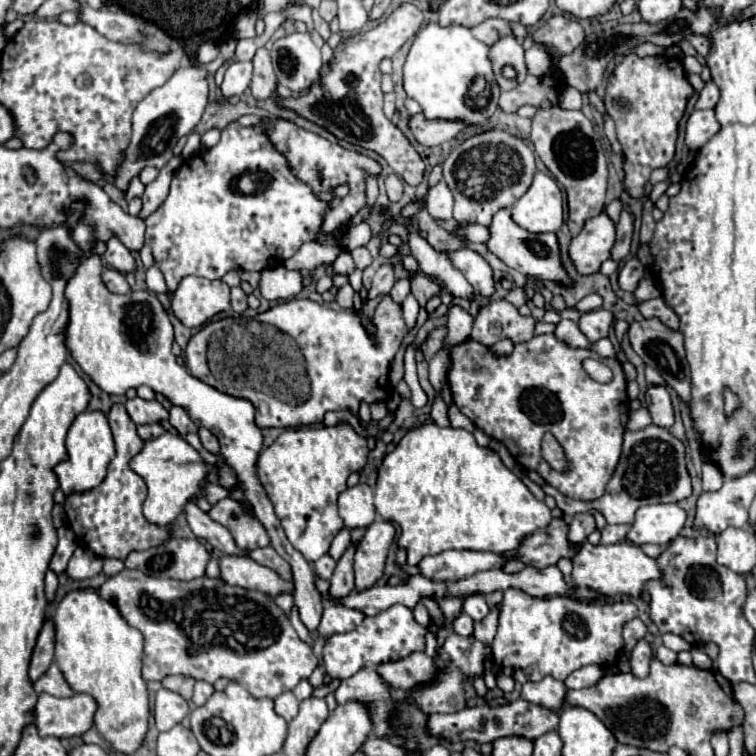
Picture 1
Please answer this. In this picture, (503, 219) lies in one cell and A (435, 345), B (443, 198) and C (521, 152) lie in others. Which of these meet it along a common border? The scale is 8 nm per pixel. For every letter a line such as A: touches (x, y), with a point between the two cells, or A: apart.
A: apart
B: apart
C: touches (496, 212)

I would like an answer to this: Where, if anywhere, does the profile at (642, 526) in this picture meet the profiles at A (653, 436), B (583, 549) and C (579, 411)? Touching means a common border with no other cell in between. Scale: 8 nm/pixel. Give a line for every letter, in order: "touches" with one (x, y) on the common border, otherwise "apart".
A: touches (651, 504)
B: touches (632, 543)
C: apart

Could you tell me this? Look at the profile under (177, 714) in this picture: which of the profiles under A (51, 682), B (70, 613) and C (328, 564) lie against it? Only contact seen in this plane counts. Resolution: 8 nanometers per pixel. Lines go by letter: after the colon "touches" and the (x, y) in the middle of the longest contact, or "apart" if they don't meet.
A: apart
B: touches (150, 709)
C: apart

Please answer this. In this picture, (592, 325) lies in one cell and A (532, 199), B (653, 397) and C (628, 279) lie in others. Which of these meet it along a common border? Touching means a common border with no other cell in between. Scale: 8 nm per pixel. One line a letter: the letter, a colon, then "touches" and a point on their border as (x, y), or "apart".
A: apart
B: apart
C: apart

